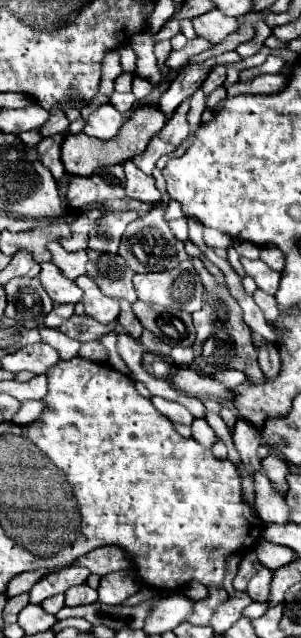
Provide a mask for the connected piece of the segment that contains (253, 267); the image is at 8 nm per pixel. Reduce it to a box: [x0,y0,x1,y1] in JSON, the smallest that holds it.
[240,258,280,294]

